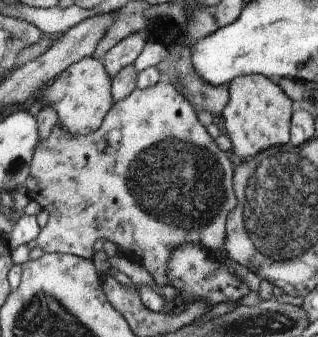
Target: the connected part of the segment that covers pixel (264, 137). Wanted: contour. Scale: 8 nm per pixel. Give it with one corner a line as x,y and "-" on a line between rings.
260,74
238,76
228,84
228,102
222,110
222,124
232,144
232,154
240,160
250,160
258,152
274,146
290,144
290,120
292,120
292,102
278,88
274,80
268,80

